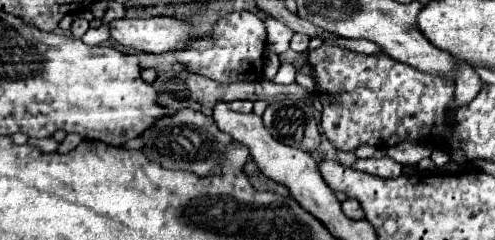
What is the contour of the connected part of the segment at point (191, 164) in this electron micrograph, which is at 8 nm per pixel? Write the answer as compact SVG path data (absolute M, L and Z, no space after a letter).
M181 109L173 117L159 119L151 129L141 135L141 139L147 143L143 151L149 159L159 161L167 169L181 169L197 175L209 175L211 169L221 161L225 147L233 141L229 135L219 131L211 117L193 109Z

